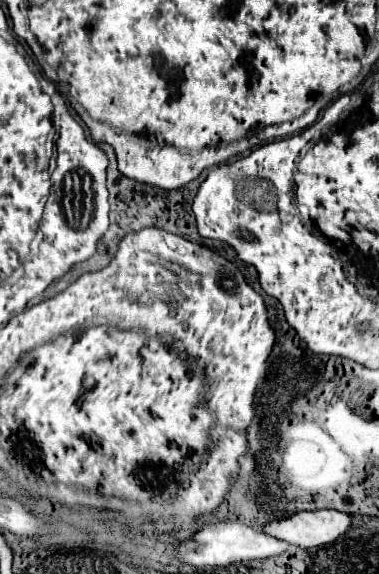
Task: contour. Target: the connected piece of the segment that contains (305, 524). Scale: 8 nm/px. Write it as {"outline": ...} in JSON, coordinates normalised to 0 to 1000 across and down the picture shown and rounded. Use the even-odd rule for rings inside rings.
{"outline":[[[794,890],[763,904],[699,915],[694,925],[784,953],[847,953],[916,929],[926,908],[926,897],[900,890]]]}

